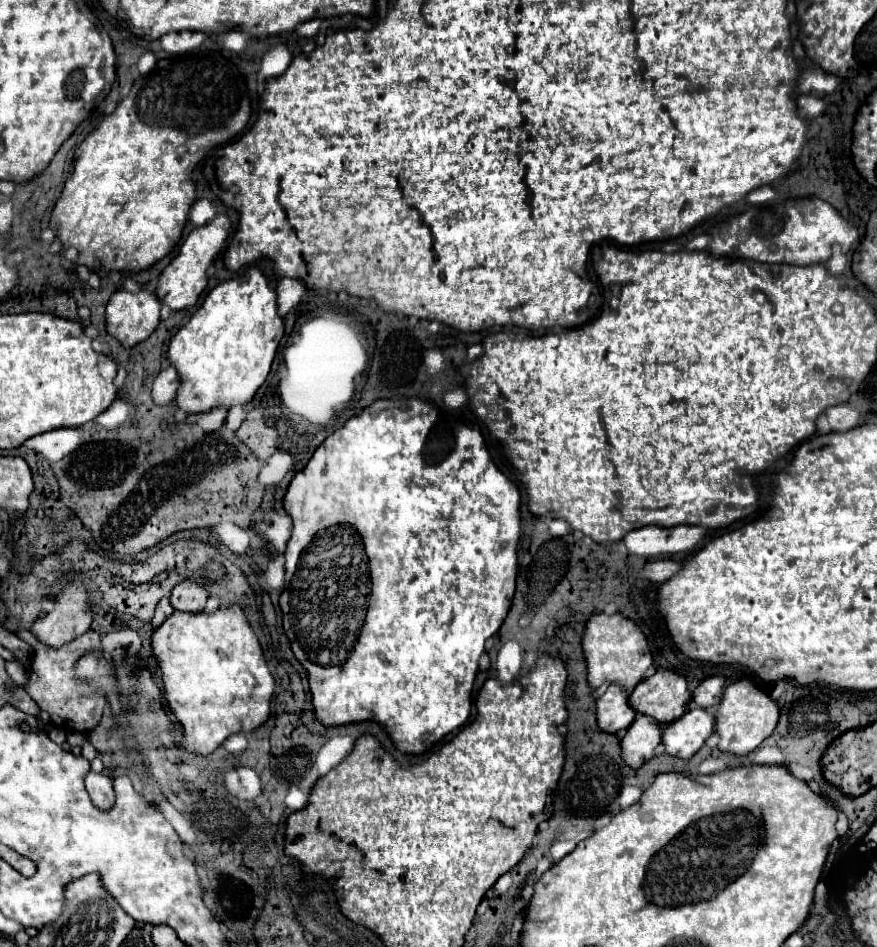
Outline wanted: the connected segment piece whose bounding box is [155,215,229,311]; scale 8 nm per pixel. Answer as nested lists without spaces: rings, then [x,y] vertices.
[[[225,215],[215,217],[209,225],[193,229],[185,237],[177,257],[161,271],[161,275],[157,279],[157,289],[155,289],[157,299],[161,299],[161,303],[167,305],[171,311],[181,311],[181,309],[193,307],[197,303],[201,291],[207,285],[207,267],[217,257],[217,253],[223,249],[227,235],[229,235],[229,219]]]

